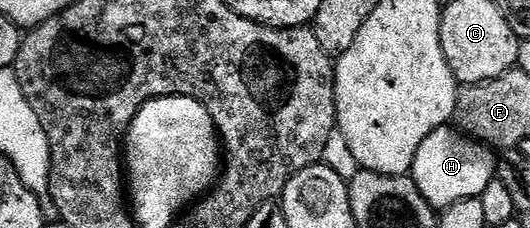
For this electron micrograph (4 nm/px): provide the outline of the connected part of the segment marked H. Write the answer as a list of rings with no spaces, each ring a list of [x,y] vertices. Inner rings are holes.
[[[454,126],[439,127],[425,141],[421,141],[421,149],[417,149],[417,157],[413,161],[409,175],[415,180],[417,189],[436,209],[446,209],[454,203],[466,199],[478,199],[491,180],[496,178],[496,152],[482,144],[478,139],[464,135]]]

